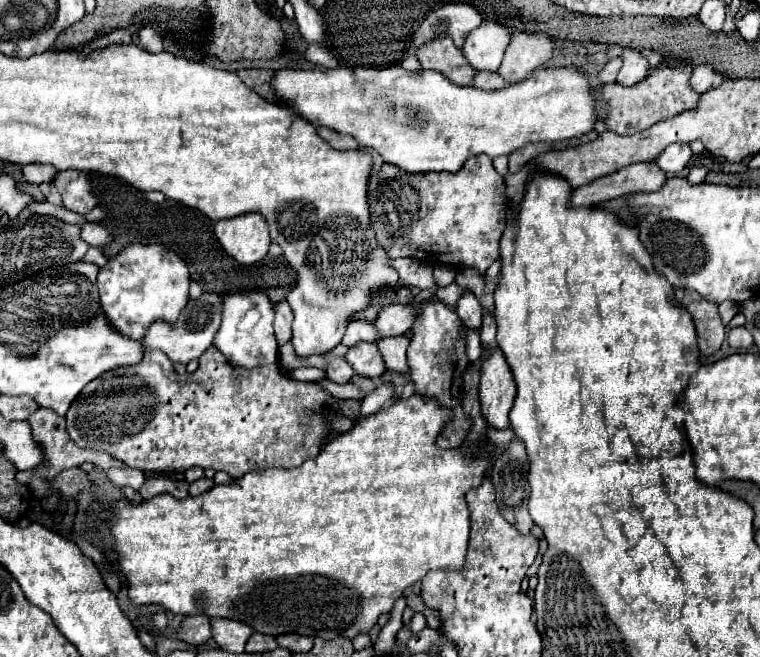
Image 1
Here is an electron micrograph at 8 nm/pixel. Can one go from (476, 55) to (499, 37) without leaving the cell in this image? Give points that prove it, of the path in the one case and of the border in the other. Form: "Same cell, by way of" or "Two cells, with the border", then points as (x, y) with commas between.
Same cell, by way of (475, 54)

